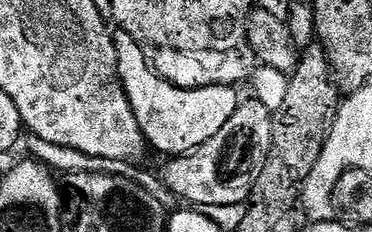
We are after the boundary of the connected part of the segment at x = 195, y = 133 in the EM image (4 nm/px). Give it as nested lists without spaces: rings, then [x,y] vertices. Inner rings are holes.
[[[120,31],[115,34],[114,40],[118,75],[124,85],[124,94],[128,96],[145,142],[151,148],[153,145],[158,152],[167,155],[188,153],[206,143],[206,139],[214,139],[214,135],[222,131],[230,115],[234,115],[236,108],[242,104],[242,97],[230,85],[202,85],[199,89],[183,89],[172,85],[164,77],[159,77],[156,70],[145,61],[142,47],[134,43],[131,35]]]

